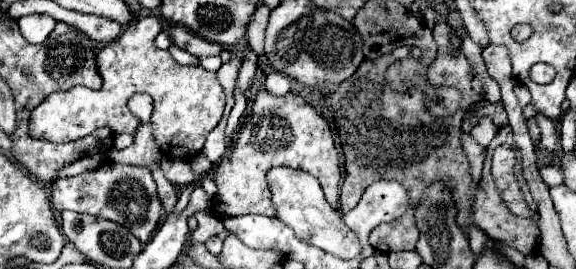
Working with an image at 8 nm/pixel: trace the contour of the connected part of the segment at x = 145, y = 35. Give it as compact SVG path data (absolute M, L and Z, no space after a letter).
M145 16L131 22L127 30L113 42L109 42L99 54L97 54L97 66L101 68L101 78L103 78L103 88L101 90L89 90L89 88L71 88L67 92L55 92L47 96L39 106L33 108L31 118L29 118L29 134L39 140L49 140L49 142L73 142L77 138L83 138L91 134L95 128L109 126L115 134L129 132L133 134L139 126L139 118L131 114L127 108L127 102L133 94L145 92L153 98L153 116L151 124L155 128L155 138L161 144L161 150L169 156L177 158L193 158L195 154L201 152L205 136L219 124L223 116L223 102L225 102L225 90L217 80L215 72L209 72L201 66L181 66L175 62L169 54L169 50L159 50L155 48L154 40L161 32L162 26L158 18Z

